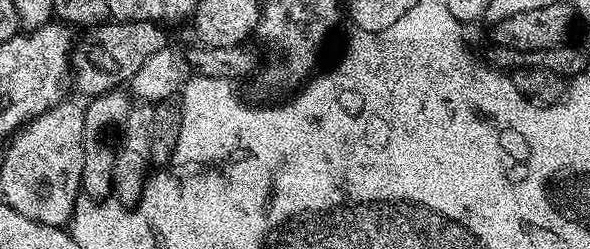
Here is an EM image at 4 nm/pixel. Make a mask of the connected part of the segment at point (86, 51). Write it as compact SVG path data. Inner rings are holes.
M149 19L140 21L106 21L88 32L93 43L76 44L71 56L71 83L85 94L85 97L102 95L108 91L116 91L128 84L143 69L143 65L155 53L166 50L170 46L165 36L164 26L152 23Z

